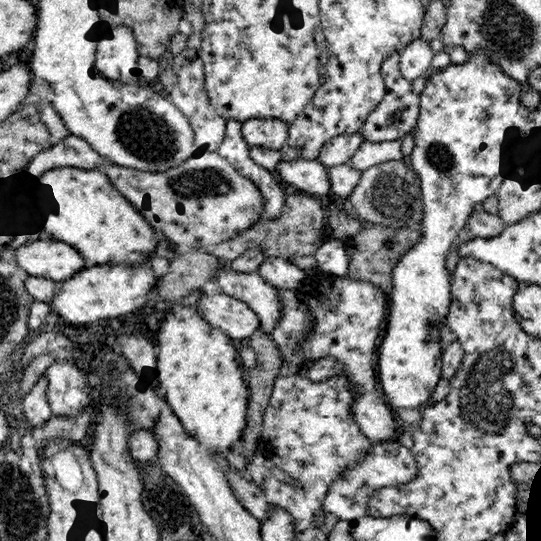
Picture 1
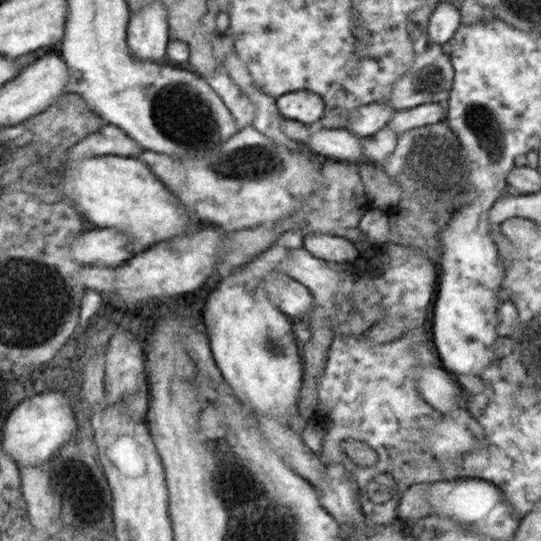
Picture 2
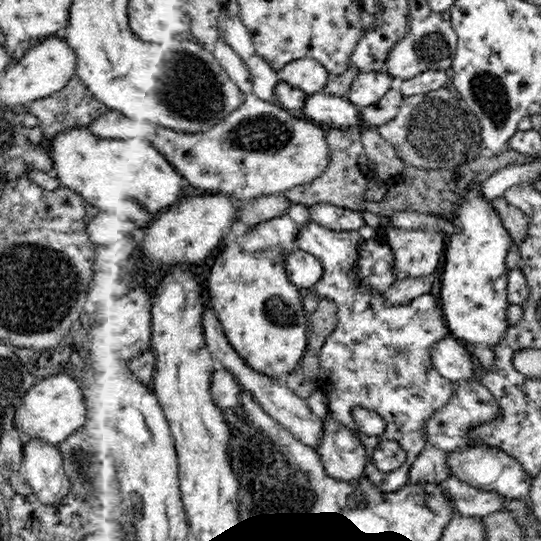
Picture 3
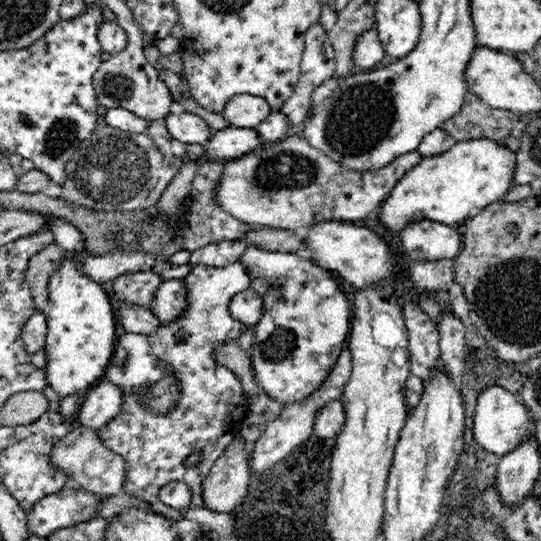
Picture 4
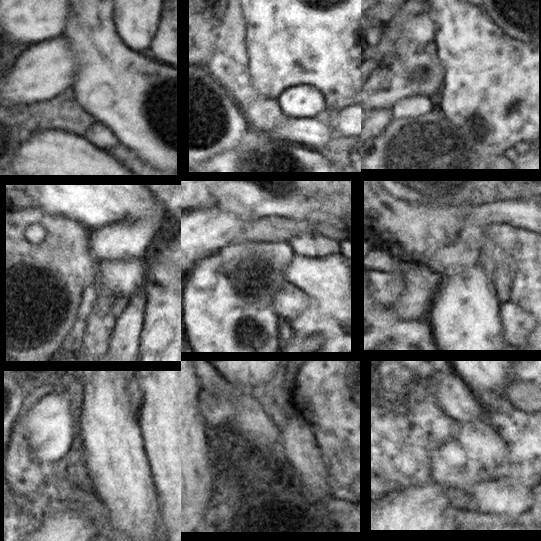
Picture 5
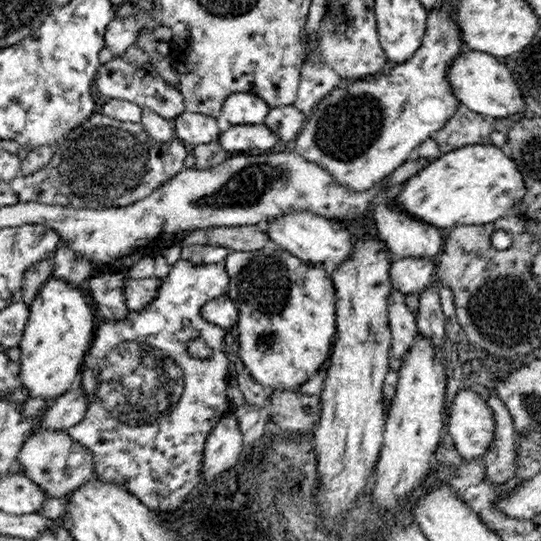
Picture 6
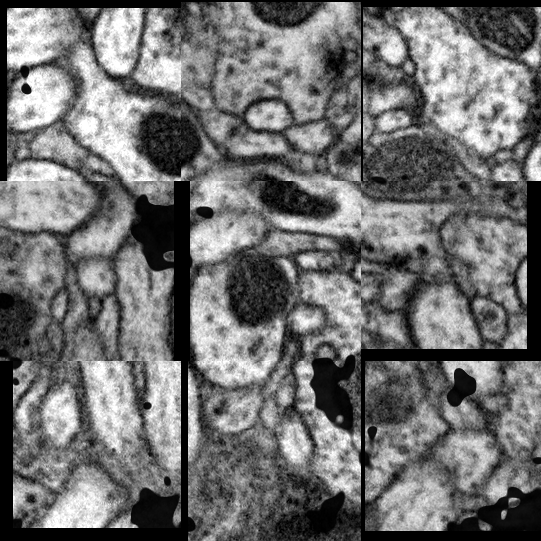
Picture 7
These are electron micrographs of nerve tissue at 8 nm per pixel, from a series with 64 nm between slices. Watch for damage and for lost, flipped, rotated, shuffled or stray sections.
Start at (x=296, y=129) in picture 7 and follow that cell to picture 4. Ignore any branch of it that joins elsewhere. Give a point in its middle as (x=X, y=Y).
(x=189, y=129)

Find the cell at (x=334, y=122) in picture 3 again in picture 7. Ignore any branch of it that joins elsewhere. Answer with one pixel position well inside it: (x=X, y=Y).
(x=245, y=143)

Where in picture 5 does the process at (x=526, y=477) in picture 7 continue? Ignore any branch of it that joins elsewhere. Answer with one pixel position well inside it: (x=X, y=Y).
(x=502, y=496)

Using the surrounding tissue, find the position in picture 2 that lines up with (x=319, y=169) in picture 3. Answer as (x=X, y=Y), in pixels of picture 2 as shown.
(x=315, y=200)

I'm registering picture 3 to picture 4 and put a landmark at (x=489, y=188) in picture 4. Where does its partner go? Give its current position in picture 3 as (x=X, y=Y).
(x=62, y=173)

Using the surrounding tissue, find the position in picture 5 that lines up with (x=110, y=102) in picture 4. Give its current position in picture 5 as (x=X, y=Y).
(x=428, y=90)

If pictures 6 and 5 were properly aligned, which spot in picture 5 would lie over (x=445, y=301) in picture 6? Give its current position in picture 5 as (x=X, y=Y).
(x=88, y=296)

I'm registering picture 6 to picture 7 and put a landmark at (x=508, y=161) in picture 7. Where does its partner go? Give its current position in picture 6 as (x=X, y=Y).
(x=5, y=151)

